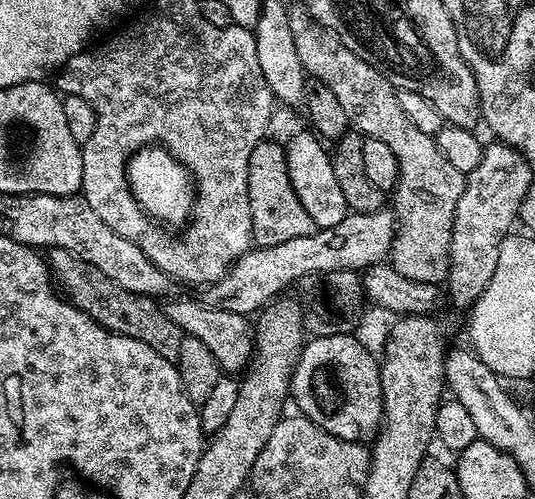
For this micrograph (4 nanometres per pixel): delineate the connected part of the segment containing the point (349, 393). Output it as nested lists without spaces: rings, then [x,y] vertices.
[[[340,333],[306,340],[293,367],[289,391],[292,400],[297,400],[296,412],[300,416],[339,439],[365,443],[383,424],[381,367],[378,358],[373,358],[355,338]]]

